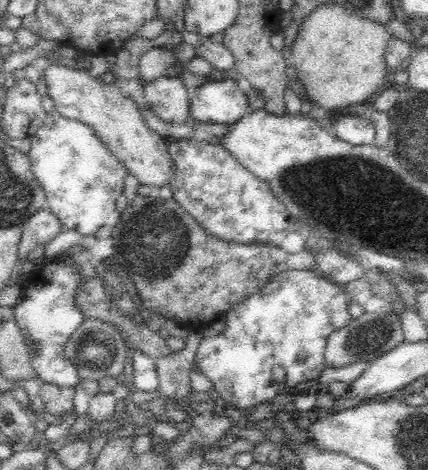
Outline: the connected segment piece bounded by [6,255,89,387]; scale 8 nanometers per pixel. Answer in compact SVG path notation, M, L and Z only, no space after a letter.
M69 256L48 258L28 272L22 284L21 297L6 312L15 320L24 336L30 364L40 382L50 382L61 387L78 385L80 378L76 367L65 357L63 348L69 336L85 320L76 302L75 292L88 280L69 260Z

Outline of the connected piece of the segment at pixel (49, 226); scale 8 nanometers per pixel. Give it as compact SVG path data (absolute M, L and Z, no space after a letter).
M48 208L39 209L32 214L28 221L24 222L22 228L16 255L19 263L26 261L29 253L34 251L37 246L47 245L56 235L65 230L60 220Z

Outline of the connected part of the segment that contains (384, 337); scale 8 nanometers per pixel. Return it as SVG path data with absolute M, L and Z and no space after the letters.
M364 312L360 318L354 318L350 320L348 326L339 328L334 331L327 338L326 348L325 348L325 364L326 366L334 366L334 368L342 368L342 366L348 366L352 362L358 361L372 361L377 356L382 356L385 352L392 350L395 346L402 344L405 341L405 336L403 333L403 326L401 322L401 316L395 312L395 314L382 315L380 313L370 313Z

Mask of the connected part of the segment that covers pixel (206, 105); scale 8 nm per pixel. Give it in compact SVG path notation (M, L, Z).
M234 79L207 80L190 94L189 114L198 122L232 125L250 114L247 96Z

